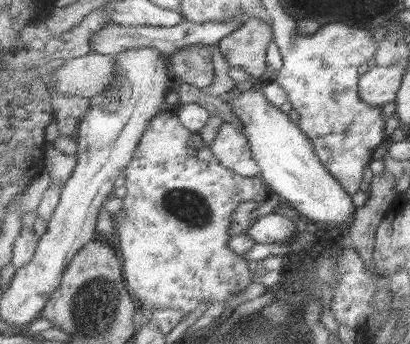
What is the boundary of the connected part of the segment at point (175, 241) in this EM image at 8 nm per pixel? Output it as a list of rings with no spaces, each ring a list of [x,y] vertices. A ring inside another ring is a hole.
[[[164,112],[156,116],[152,120],[151,126],[141,139],[140,146],[137,147],[136,155],[133,161],[127,166],[127,197],[123,199],[124,211],[127,217],[122,219],[122,222],[115,222],[115,244],[118,247],[121,257],[125,259],[125,279],[129,282],[129,289],[133,291],[135,297],[143,304],[143,308],[147,310],[166,310],[166,309],[181,309],[186,315],[191,315],[193,311],[197,311],[203,303],[215,305],[215,303],[223,303],[223,306],[231,297],[239,295],[241,291],[245,291],[253,281],[255,281],[253,264],[247,260],[245,256],[235,253],[229,247],[229,229],[231,229],[234,212],[239,208],[241,203],[245,201],[256,201],[263,203],[271,195],[271,190],[268,187],[267,181],[263,176],[245,177],[243,174],[238,174],[236,171],[225,167],[220,160],[213,154],[212,148],[208,146],[204,138],[197,132],[190,131],[185,127],[180,117],[175,112]]]

